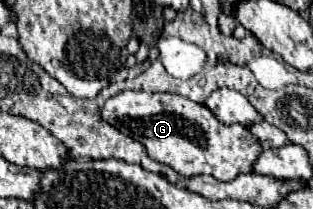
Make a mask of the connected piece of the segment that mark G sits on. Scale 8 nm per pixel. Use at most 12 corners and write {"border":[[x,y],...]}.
{"border":[[129,90],[101,116],[185,178],[229,182],[263,150],[179,94]]}

